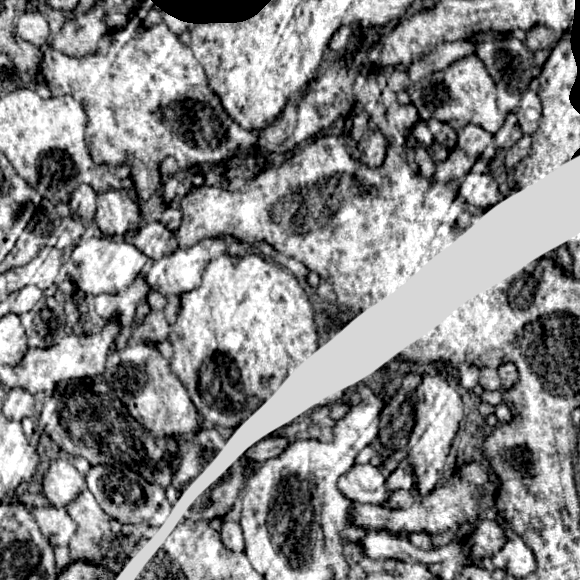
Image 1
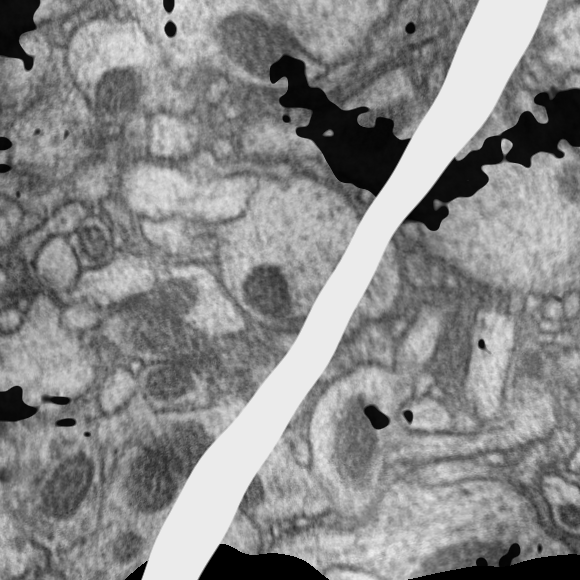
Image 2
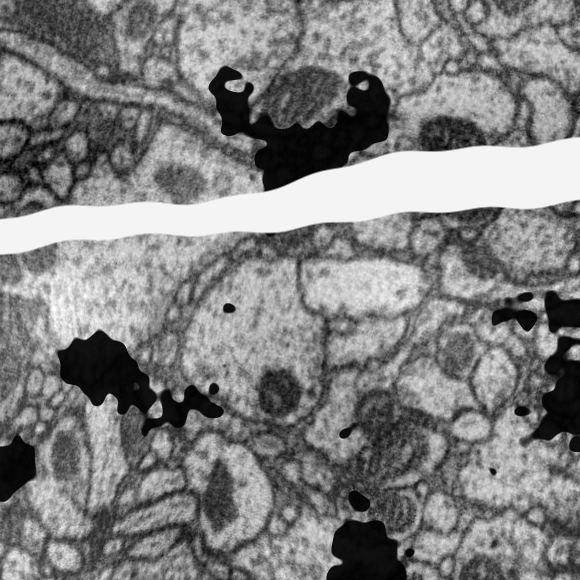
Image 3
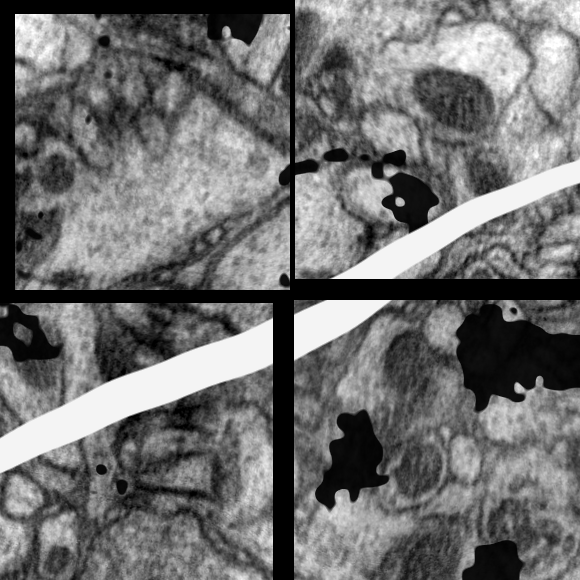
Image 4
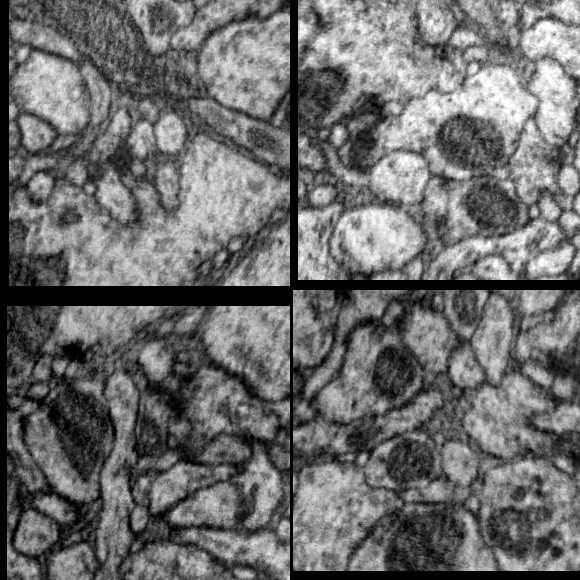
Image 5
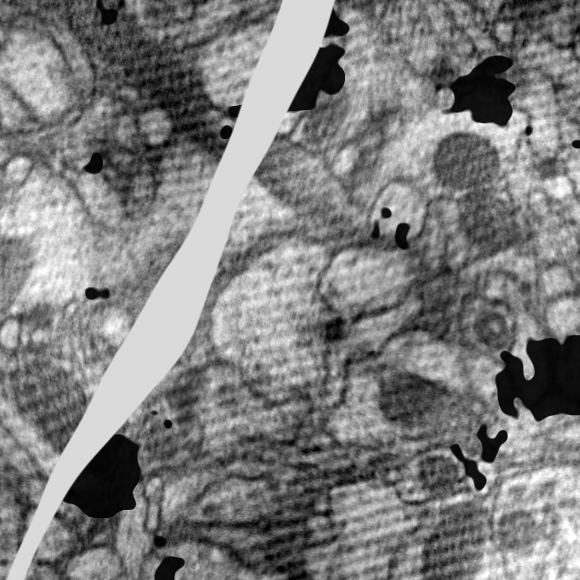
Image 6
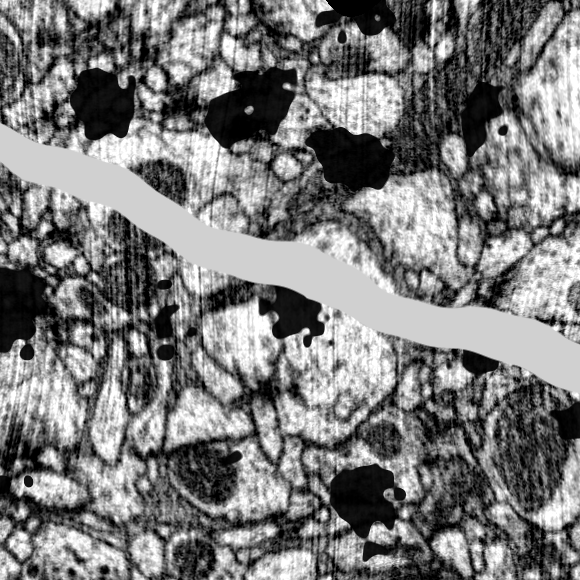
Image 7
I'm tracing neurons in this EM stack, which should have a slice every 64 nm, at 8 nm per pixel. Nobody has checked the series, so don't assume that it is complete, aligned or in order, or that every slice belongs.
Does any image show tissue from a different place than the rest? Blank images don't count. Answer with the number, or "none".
none

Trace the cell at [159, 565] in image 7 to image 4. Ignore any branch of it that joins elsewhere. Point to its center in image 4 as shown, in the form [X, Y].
[465, 454]

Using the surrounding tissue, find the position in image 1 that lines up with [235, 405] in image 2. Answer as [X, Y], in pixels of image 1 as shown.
[199, 528]

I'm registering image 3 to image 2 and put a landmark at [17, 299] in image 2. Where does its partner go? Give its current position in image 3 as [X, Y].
[537, 411]

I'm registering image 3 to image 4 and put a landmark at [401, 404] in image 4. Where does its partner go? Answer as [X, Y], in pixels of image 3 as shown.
[377, 459]

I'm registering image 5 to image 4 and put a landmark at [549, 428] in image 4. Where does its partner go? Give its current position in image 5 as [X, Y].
[548, 447]

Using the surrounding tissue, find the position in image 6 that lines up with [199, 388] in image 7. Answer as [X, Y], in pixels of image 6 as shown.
[408, 330]

